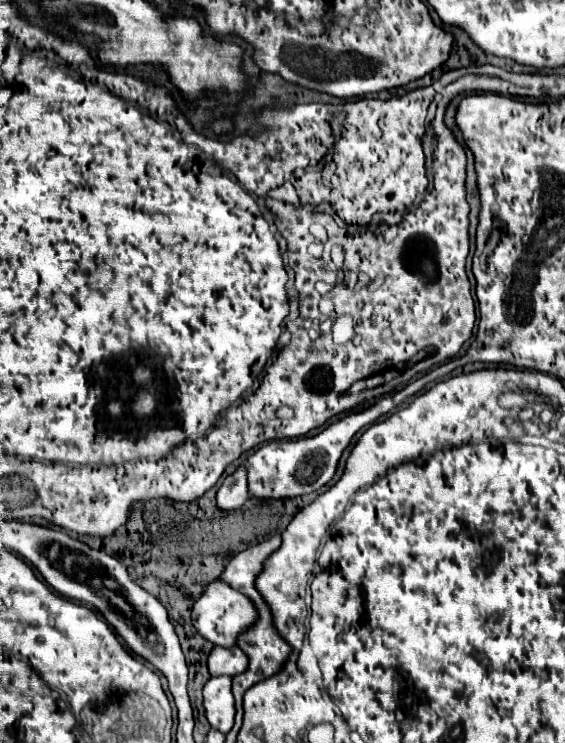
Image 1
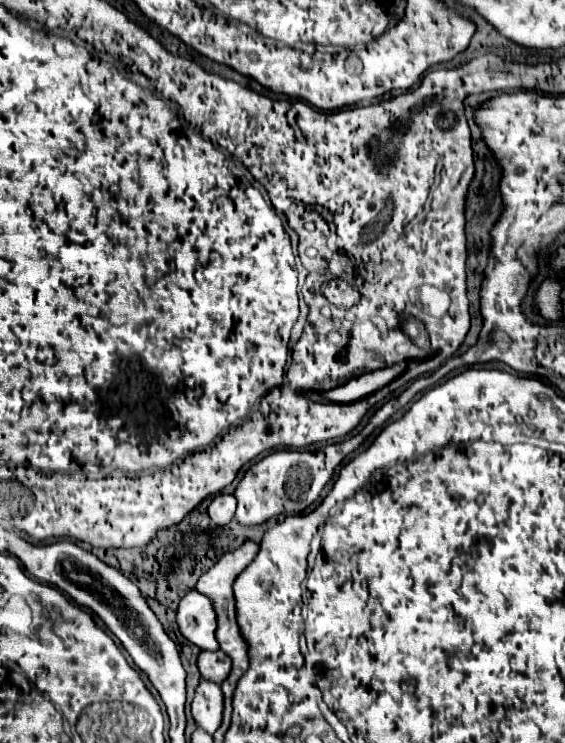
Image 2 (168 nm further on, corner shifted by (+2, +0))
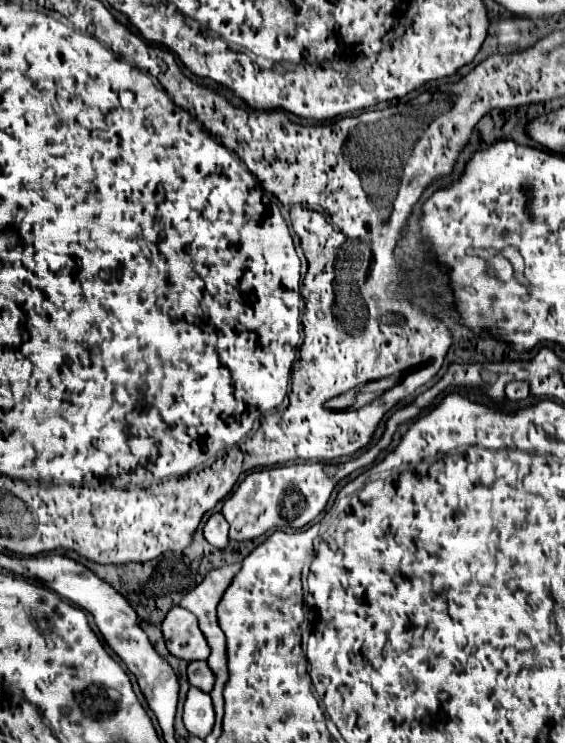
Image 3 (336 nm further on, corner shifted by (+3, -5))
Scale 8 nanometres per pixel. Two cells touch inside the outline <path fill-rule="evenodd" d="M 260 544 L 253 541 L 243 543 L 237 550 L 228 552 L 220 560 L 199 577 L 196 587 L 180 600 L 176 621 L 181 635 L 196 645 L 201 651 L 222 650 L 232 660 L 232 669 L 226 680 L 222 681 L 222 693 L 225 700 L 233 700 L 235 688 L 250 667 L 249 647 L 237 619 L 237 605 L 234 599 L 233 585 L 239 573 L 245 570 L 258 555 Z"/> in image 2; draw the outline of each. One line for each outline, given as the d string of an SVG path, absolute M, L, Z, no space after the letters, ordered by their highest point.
M247 541L243 543L237 550L228 552L220 557L220 560L209 568L207 572L199 577L196 583L195 590L209 596L214 601L214 608L217 612L218 629L216 632L216 638L218 639L219 649L226 655L230 656L232 660L232 669L230 675L226 680L222 681L222 693L224 693L225 700L233 700L235 688L242 679L242 675L245 675L248 667L250 667L249 647L242 633L237 619L237 605L236 599L234 599L233 585L234 581L238 578L239 573L245 570L249 564L258 555L260 544L253 541Z
M195 589L188 591L180 600L176 621L181 635L201 651L219 649L217 612L209 596Z

